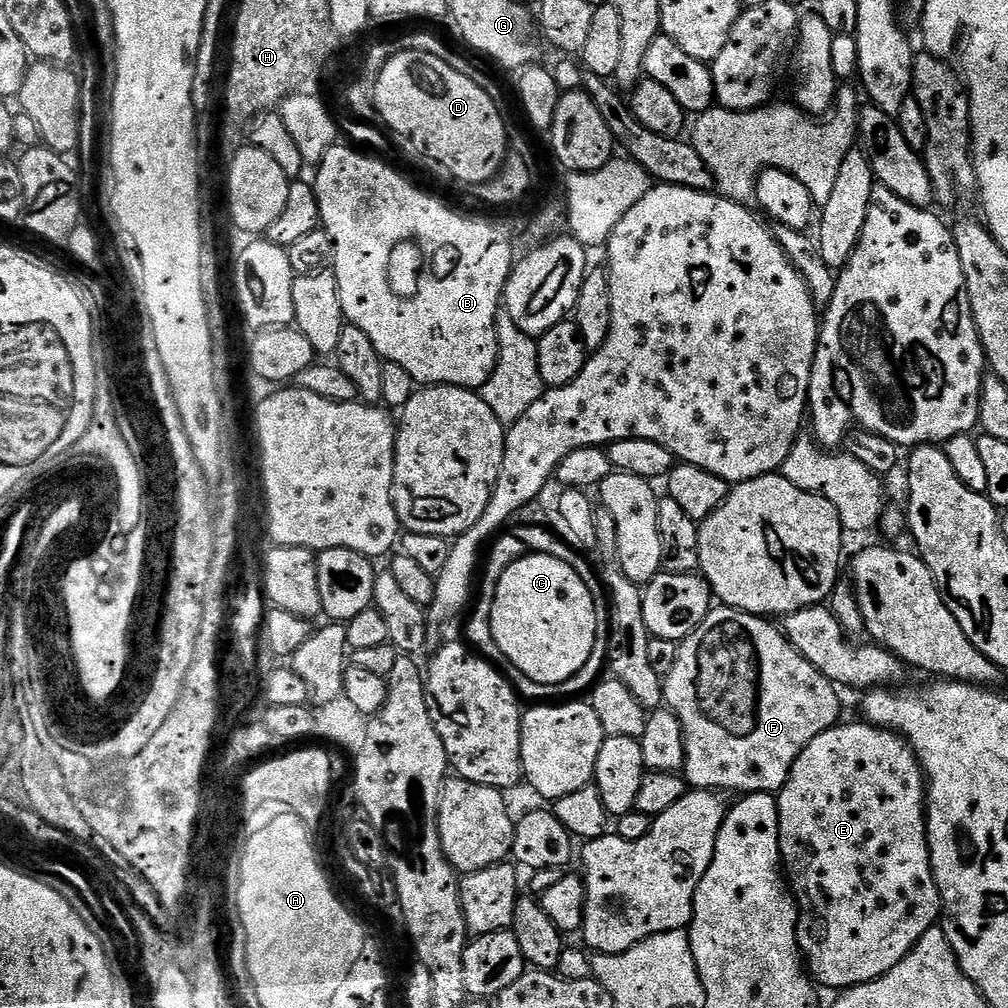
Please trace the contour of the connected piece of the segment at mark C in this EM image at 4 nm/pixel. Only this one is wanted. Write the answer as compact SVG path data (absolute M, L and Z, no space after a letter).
M526 554L502 578L496 587L492 599L492 612L488 621L494 634L494 642L498 642L498 650L526 678L539 684L561 684L573 680L590 658L596 641L598 618L594 614L594 602L597 597L588 589L581 573L553 556Z

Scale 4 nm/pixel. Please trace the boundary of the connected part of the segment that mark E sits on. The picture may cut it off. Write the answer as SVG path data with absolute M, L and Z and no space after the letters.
M859 722L860 724L837 723L835 728L828 728L818 738L811 740L804 747L802 754L794 762L788 775L788 781L776 796L778 806L778 826L780 827L780 858L786 883L793 896L796 897L796 907L800 910L800 921L796 924L796 937L800 943L806 968L814 977L817 985L825 984L828 988L843 990L865 984L884 976L926 934L926 930L937 927L942 916L940 891L932 873L932 859L928 849L928 817L926 815L926 777L918 758L912 753L907 739L899 732L890 728L878 728L875 724Z

